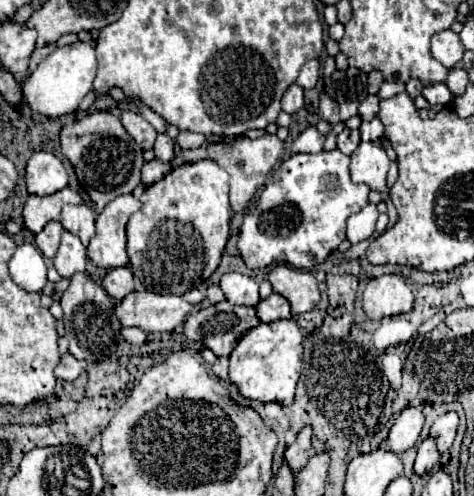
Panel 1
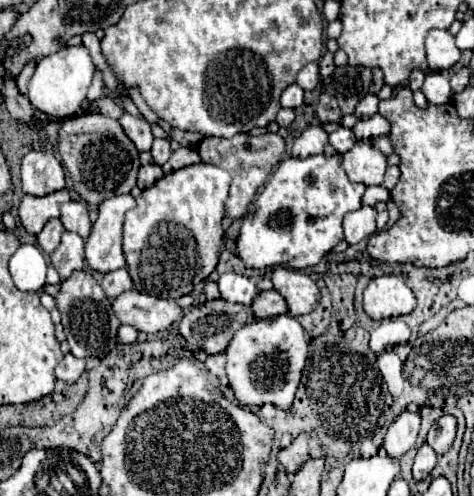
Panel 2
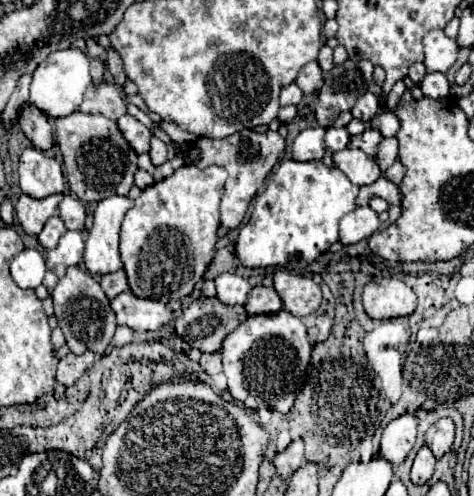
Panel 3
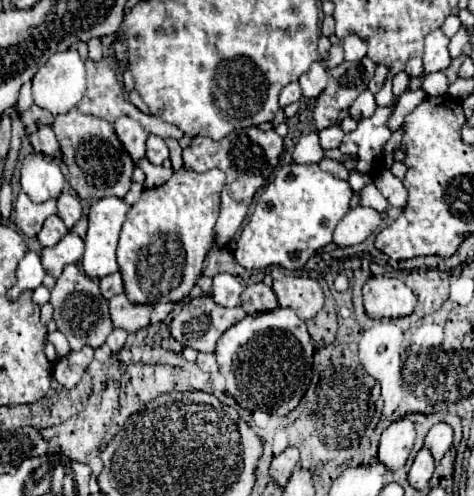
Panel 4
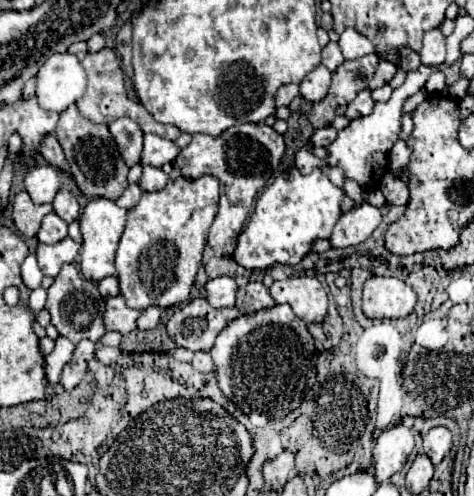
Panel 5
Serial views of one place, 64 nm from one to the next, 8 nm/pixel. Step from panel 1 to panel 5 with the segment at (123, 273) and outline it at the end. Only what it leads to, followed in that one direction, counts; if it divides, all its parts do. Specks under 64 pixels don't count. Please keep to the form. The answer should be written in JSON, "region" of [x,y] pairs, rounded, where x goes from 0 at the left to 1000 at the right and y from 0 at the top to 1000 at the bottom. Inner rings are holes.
{"region":[[[232,556],[232,560],[211,565],[211,569],[207,569],[207,585],[211,585],[211,597],[219,597],[219,601],[249,597],[249,593],[253,593],[253,581],[249,581],[249,560],[245,560],[245,556]]]}

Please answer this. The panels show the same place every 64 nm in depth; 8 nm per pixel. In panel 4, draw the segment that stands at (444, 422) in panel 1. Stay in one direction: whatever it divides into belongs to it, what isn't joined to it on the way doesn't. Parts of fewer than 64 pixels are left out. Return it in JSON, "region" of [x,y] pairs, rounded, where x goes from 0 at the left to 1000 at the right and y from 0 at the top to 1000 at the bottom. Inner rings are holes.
{"region":[[[945,855],[911,859],[903,879],[895,883],[895,903],[907,907],[920,931],[928,931],[932,919],[954,903],[954,863]]]}

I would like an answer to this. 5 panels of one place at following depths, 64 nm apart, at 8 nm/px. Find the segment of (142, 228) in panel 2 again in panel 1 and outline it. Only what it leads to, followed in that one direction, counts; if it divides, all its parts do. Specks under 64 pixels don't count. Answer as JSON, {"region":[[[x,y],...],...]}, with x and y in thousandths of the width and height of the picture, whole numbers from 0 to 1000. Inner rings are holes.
{"region":[[[422,323],[422,327],[409,327],[409,331],[384,331],[376,339],[363,339],[342,363],[333,363],[329,371],[312,375],[304,383],[304,391],[295,395],[295,407],[300,407],[300,419],[291,427],[283,427],[270,444],[270,460],[266,460],[266,476],[270,476],[270,492],[266,492],[266,504],[270,504],[270,520],[274,520],[274,540],[278,540],[278,552],[283,560],[295,565],[295,573],[312,585],[312,589],[338,589],[338,593],[371,593],[371,597],[384,597],[388,589],[401,589],[405,581],[422,577],[426,569],[435,569],[443,560],[443,552],[460,540],[464,532],[464,516],[473,508],[473,496],[481,488],[481,476],[485,476],[485,411],[481,411],[481,347],[460,335],[456,327],[447,323]]]}

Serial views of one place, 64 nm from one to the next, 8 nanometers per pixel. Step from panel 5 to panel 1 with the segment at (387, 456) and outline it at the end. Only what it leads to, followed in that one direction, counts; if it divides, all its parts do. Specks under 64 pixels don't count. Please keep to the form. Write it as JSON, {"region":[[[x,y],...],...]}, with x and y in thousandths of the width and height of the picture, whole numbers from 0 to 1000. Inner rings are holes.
{"region":[[[886,819],[848,827],[844,839],[835,843],[835,851],[827,855],[823,875],[819,875],[823,911],[848,915],[848,911],[865,907],[878,895],[890,859],[895,859],[895,839],[890,839],[890,823]]]}

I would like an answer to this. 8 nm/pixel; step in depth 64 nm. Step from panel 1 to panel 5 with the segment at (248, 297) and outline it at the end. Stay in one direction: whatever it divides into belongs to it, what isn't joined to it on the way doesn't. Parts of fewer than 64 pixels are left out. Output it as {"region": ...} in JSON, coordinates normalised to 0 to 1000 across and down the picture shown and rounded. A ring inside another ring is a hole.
{"region":[[[460,556],[451,565],[439,565],[430,585],[435,585],[435,605],[451,621],[473,621],[473,617],[494,617],[498,605],[498,569],[485,556]]]}

